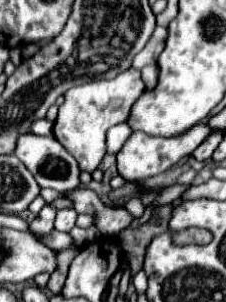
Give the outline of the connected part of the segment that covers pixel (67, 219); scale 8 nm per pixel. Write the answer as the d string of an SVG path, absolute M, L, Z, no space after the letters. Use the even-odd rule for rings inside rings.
M62 208L62 210L58 210L54 228L56 230L62 230L62 232L70 232L70 228L76 224L76 216L78 214L76 214L74 208Z

